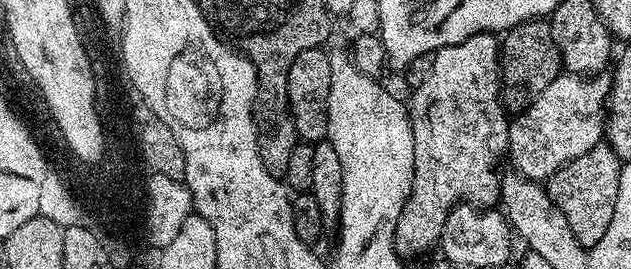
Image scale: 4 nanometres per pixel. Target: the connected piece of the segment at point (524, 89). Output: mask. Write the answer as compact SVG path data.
M534 20L504 31L501 44L501 105L509 112L526 110L562 73L561 53L553 39L553 27L548 21Z

